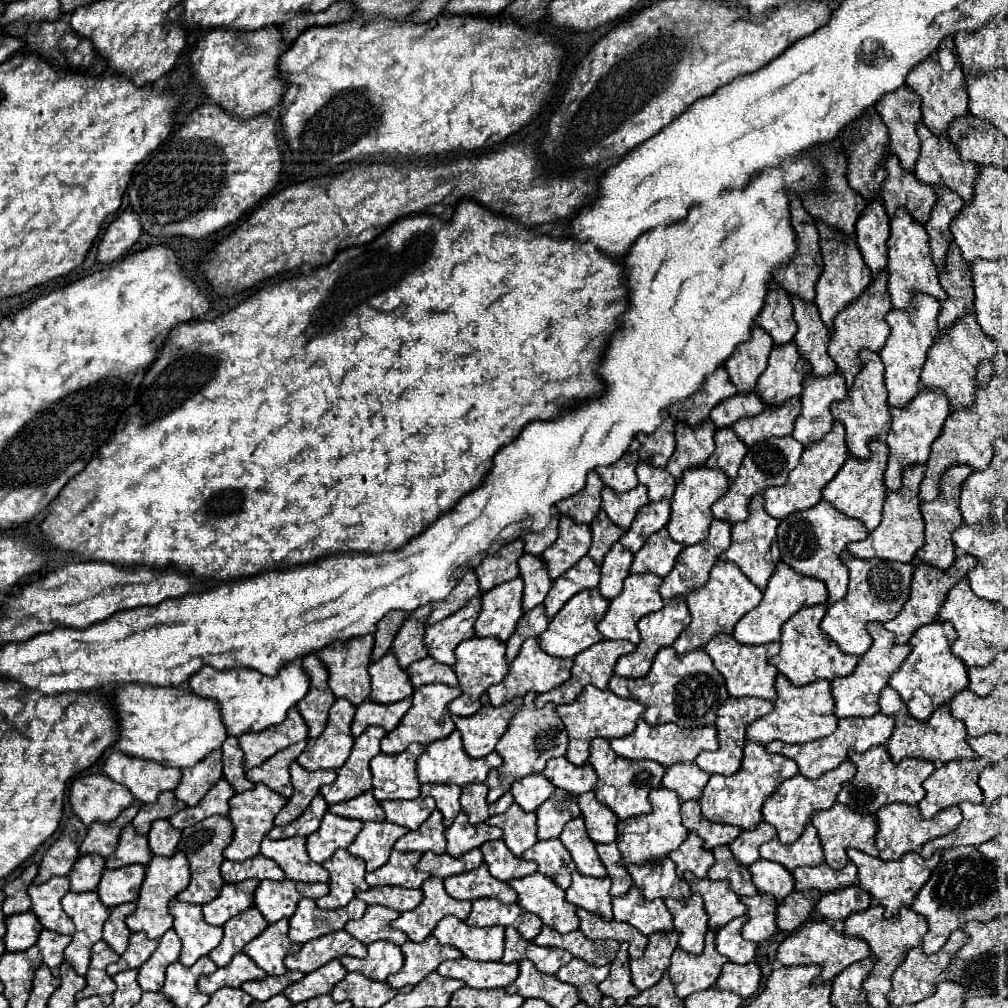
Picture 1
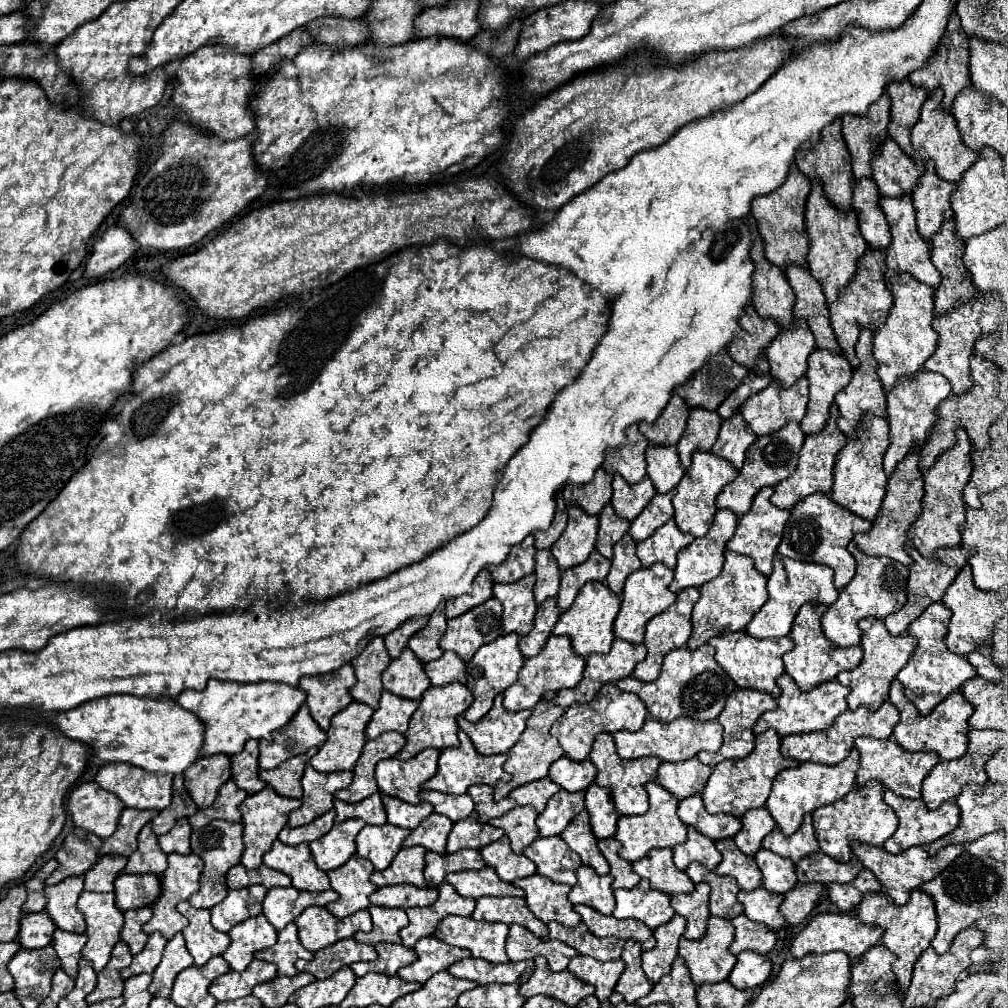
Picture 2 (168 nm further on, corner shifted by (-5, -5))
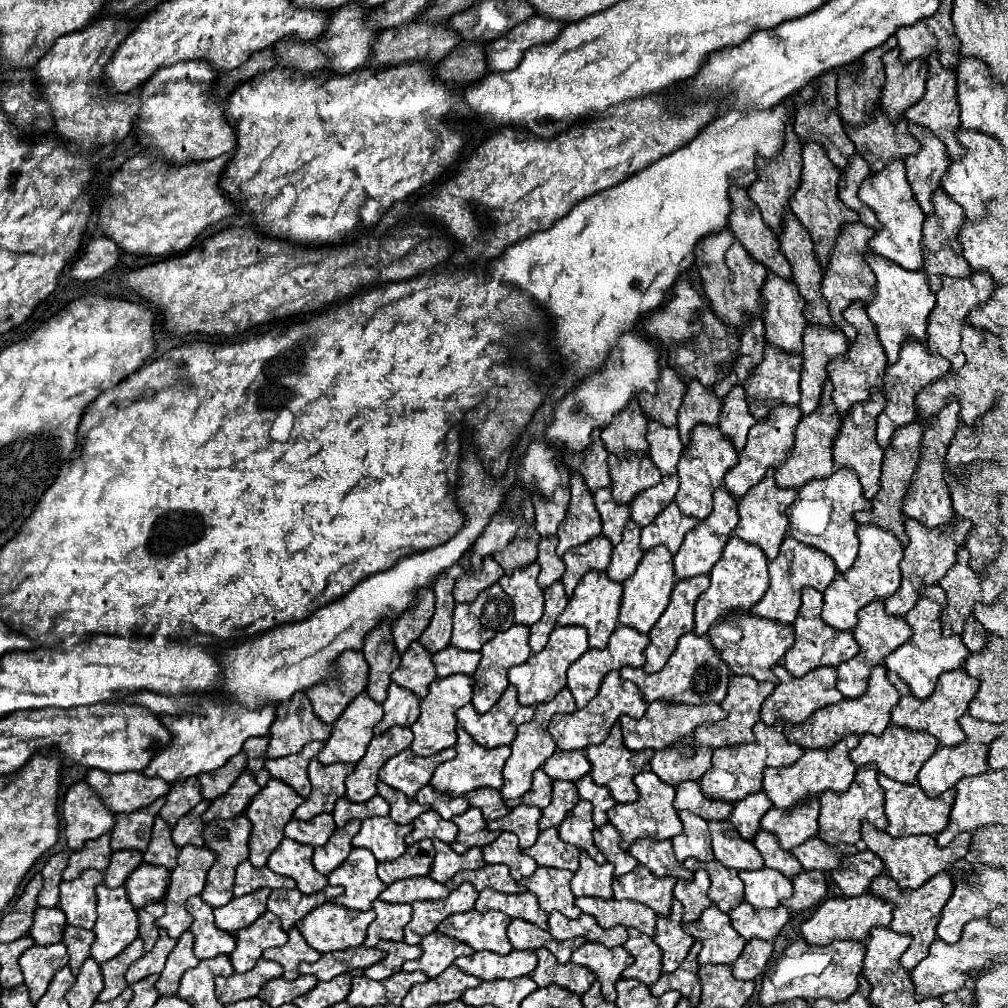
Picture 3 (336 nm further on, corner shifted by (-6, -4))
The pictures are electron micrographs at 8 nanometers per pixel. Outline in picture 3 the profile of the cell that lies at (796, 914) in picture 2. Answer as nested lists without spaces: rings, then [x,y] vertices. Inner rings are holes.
[[[802,871],[792,879],[794,893],[782,905],[790,911],[806,911],[818,905],[826,895],[826,879],[820,871]]]

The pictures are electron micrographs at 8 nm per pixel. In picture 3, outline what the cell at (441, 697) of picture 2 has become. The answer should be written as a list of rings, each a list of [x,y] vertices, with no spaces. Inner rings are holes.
[[[452,675],[452,677],[436,679],[430,685],[428,695],[420,701],[420,717],[410,727],[414,733],[414,741],[412,741],[410,749],[416,755],[428,757],[428,755],[434,755],[442,749],[454,747],[454,743],[456,743],[456,715],[454,713],[472,701],[472,685],[474,685],[474,677],[470,677],[470,675],[468,677],[466,675]]]

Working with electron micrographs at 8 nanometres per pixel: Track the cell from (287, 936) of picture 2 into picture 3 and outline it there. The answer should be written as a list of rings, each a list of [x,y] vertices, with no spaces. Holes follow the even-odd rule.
[[[292,927],[288,931],[288,943],[282,945],[282,947],[274,947],[274,949],[268,949],[262,953],[264,959],[268,961],[276,961],[284,967],[284,979],[288,981],[294,981],[300,973],[298,973],[298,965],[302,961],[308,961],[308,963],[314,963],[320,959],[320,953],[314,951],[312,947],[308,947],[308,943],[304,941],[304,937],[300,935],[300,931],[296,927]]]

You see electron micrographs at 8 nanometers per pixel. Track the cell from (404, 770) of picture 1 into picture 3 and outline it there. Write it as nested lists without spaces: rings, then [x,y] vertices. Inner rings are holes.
[[[404,749],[404,753],[398,753],[384,763],[380,769],[380,781],[402,791],[408,799],[414,799],[416,793],[430,783],[434,769],[454,755],[454,749],[444,749],[432,757],[418,757],[410,749]]]

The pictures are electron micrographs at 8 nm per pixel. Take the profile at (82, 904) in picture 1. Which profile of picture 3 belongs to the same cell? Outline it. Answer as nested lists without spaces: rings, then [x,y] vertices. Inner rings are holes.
[[[98,885],[96,887],[96,911],[98,911],[98,919],[94,925],[94,943],[92,943],[92,959],[96,963],[106,963],[110,959],[114,959],[120,951],[124,951],[136,937],[138,937],[138,919],[136,919],[136,911],[130,905],[124,887],[116,887],[110,889],[106,885]]]

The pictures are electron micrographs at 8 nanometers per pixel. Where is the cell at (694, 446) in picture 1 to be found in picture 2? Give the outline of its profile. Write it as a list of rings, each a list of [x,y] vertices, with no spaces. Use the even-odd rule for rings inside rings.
[[[703,408],[691,410],[685,432],[676,445],[677,453],[685,468],[691,464],[693,452],[711,450],[711,446],[717,440],[719,428],[721,428],[721,418],[717,412],[709,412]]]

